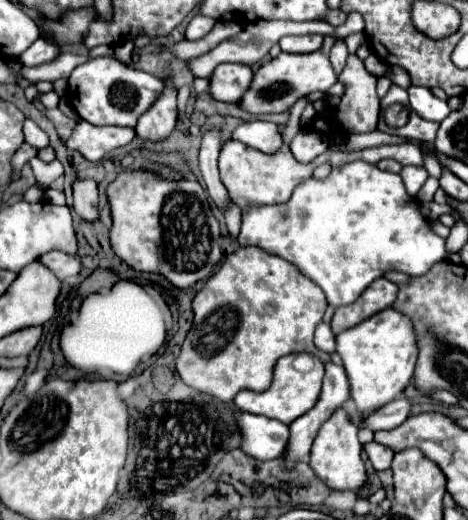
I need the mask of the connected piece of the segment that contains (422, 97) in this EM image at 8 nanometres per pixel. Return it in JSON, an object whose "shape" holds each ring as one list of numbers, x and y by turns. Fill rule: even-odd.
{"shape":[[408,87,408,97,410,97,410,107,426,121,444,121,444,117,448,117,450,107,446,101,438,99,436,95,432,95,432,91,428,87]]}

